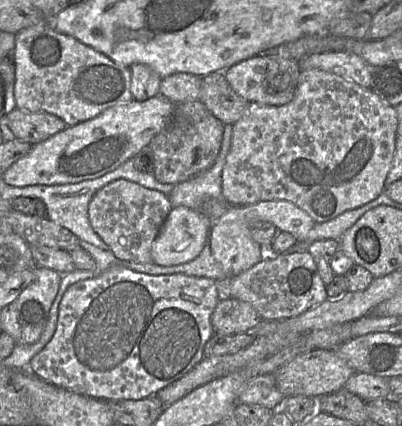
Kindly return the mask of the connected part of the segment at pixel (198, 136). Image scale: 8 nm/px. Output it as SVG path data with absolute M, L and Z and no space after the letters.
M200 102L175 103L166 127L150 142L154 157L154 176L161 183L178 184L209 169L221 148L224 124Z

